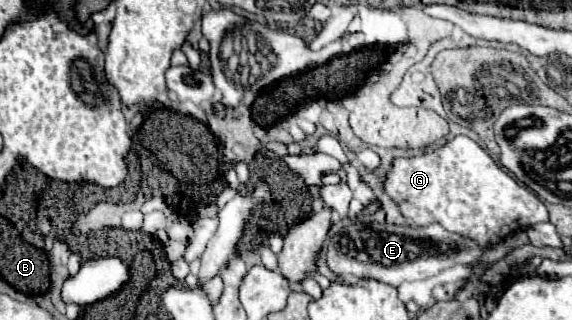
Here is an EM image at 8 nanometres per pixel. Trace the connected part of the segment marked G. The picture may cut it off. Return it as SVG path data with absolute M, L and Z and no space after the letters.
M457 135L445 145L415 157L393 159L381 185L399 205L407 223L441 223L445 229L477 241L481 247L493 247L509 233L529 229L549 217L547 207L531 189L519 185L485 149L465 135Z

